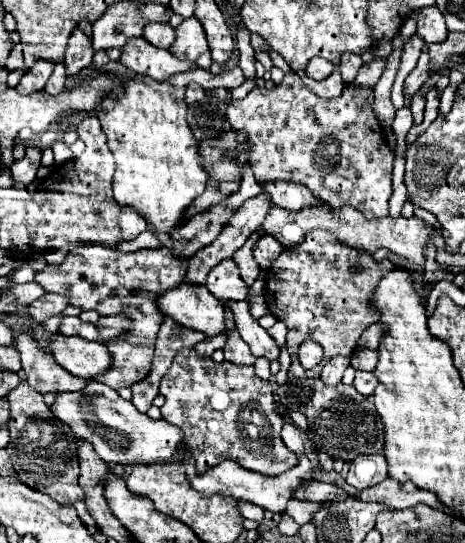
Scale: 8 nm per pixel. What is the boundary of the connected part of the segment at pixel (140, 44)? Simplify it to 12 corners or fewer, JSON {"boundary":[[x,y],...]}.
{"boundary":[[144,38],[122,46],[120,62],[154,80],[186,72],[192,62],[150,46]]}

